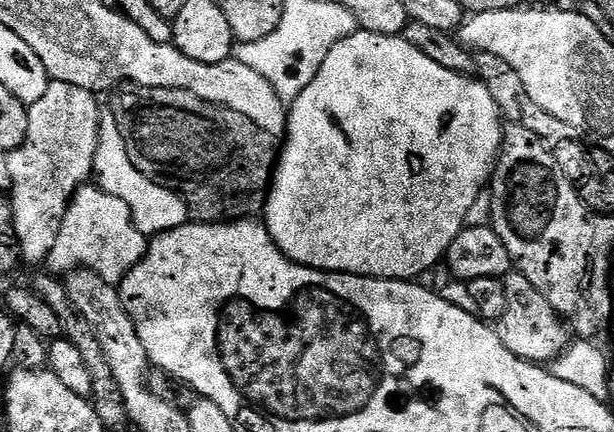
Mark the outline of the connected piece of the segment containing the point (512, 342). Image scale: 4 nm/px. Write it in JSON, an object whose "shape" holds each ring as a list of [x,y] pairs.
{"shape":[[[512,269],[502,276],[502,281],[505,285],[505,313],[501,313],[497,320],[501,345],[505,345],[509,353],[530,363],[550,364],[569,346],[569,328],[563,322],[563,316],[555,312],[553,305],[549,305],[533,285],[529,285],[529,277],[521,272]]]}

